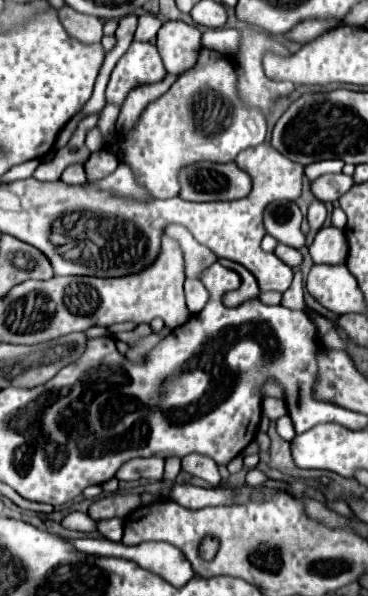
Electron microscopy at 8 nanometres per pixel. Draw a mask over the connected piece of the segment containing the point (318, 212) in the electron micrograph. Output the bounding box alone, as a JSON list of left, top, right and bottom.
[307,200,327,232]

